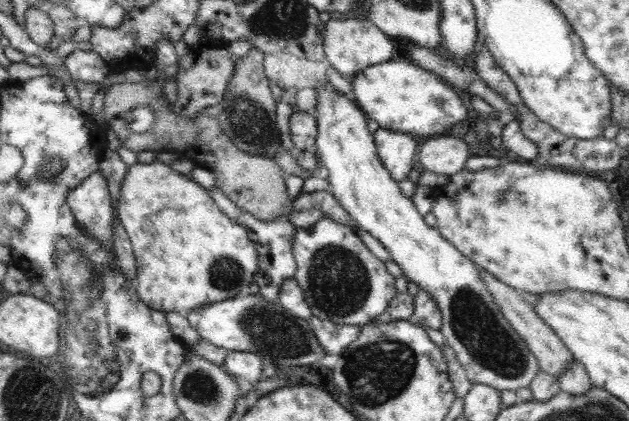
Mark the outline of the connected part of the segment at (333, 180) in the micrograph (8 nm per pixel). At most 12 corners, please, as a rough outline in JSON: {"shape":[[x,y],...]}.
{"shape":[[317,83],[336,201],[441,311],[472,384],[541,370],[475,263],[428,226],[351,96]]}

